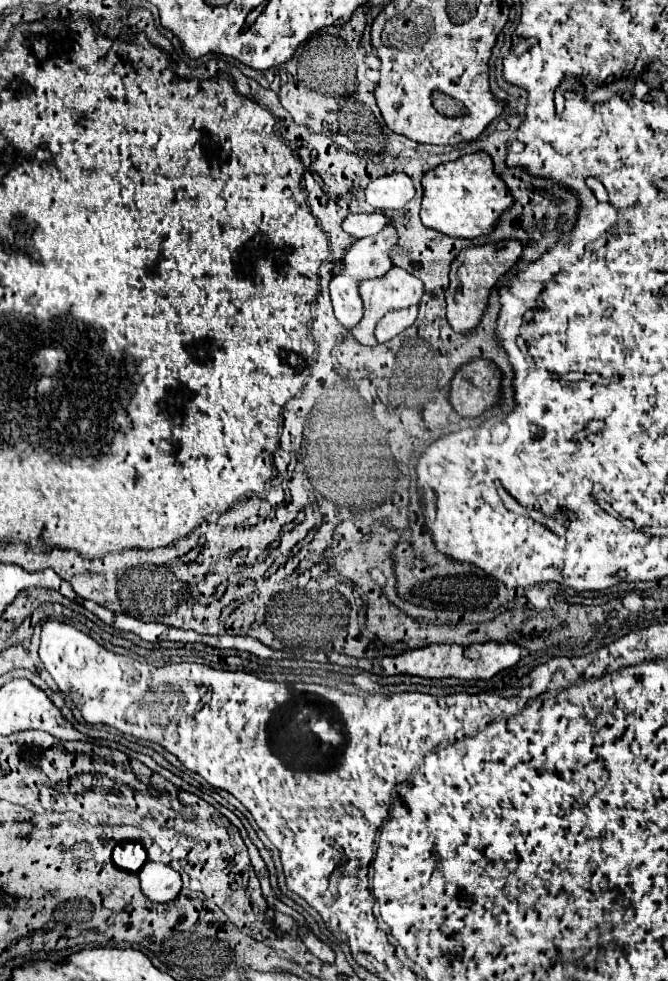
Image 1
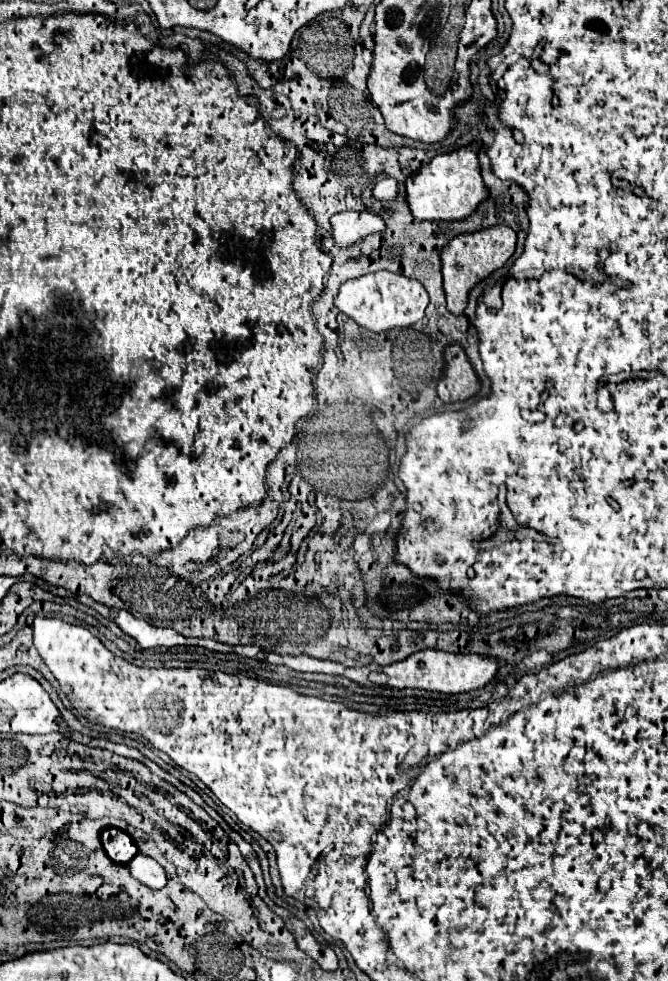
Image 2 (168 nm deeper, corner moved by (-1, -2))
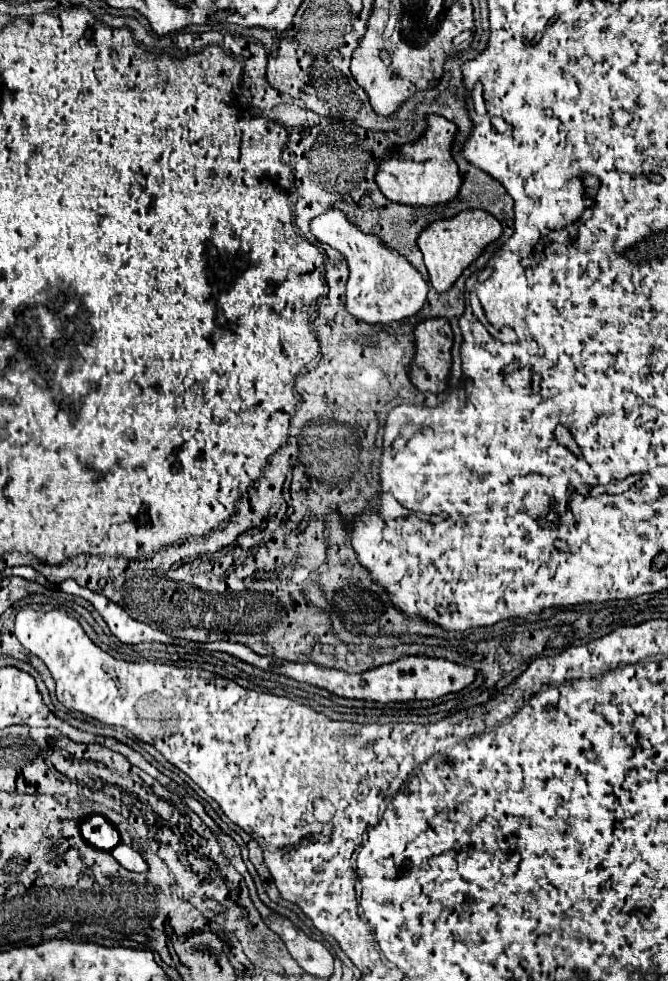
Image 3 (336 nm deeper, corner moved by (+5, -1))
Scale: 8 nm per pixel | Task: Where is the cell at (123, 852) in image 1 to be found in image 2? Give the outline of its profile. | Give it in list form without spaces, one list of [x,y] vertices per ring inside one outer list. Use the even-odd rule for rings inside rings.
[[[116,827],[102,831],[102,845],[104,845],[108,857],[118,865],[130,863],[138,853],[138,847],[132,841],[132,837],[128,833],[116,829]]]

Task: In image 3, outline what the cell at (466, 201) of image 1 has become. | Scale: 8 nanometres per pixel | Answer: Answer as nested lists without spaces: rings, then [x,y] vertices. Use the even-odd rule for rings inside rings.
[[[436,114],[426,116],[426,130],[416,142],[394,146],[390,156],[382,158],[376,170],[376,184],[380,192],[392,202],[410,206],[432,206],[454,198],[458,194],[458,186],[462,184],[458,166],[450,156],[454,136],[456,126],[450,120]]]

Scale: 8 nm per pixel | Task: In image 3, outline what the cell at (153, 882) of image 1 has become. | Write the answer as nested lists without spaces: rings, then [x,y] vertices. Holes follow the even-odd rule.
[[[118,844],[114,850],[112,850],[112,856],[128,870],[134,870],[134,872],[142,872],[146,870],[146,862],[144,858],[132,848],[132,846],[126,846],[126,844]]]

